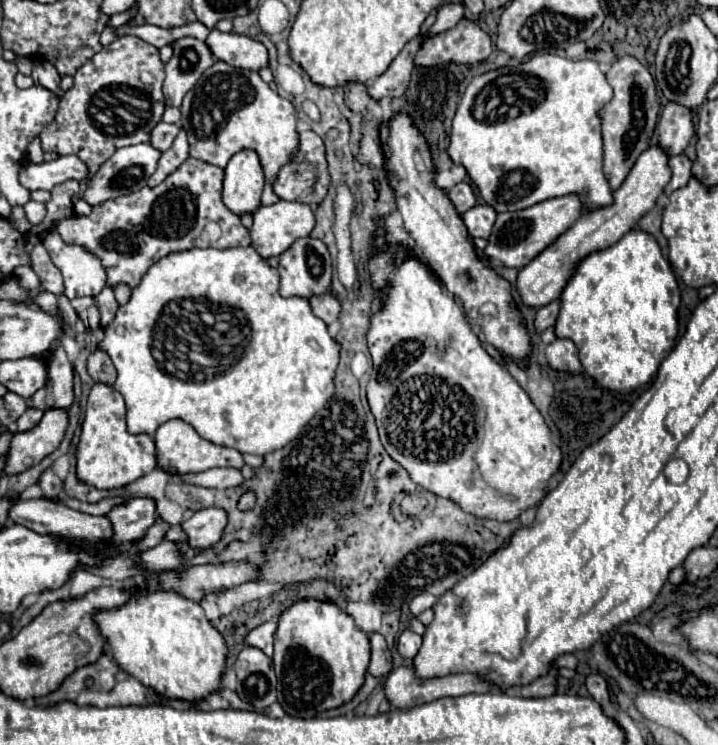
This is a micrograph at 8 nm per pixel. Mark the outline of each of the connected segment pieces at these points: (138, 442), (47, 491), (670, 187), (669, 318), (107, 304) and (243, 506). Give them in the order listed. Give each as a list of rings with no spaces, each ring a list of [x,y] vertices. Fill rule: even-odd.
[[[94,384],[86,404],[80,442],[76,446],[76,478],[98,490],[122,488],[156,468],[156,446],[148,434],[128,434],[126,406],[120,392],[106,384]]]
[[[46,468],[42,472],[38,484],[40,484],[42,492],[44,492],[44,498],[48,498],[48,500],[54,500],[54,498],[58,498],[62,494],[62,480],[52,472],[52,468]]]
[[[676,154],[676,156],[670,156],[670,168],[672,168],[672,178],[670,182],[666,184],[666,194],[672,194],[674,190],[682,188],[688,184],[688,180],[692,178],[692,162],[688,160],[686,154]]]
[[[630,230],[614,246],[586,256],[560,296],[562,308],[556,320],[556,336],[570,338],[580,354],[580,364],[600,386],[630,394],[644,388],[658,372],[660,362],[672,352],[678,334],[680,290],[670,264],[664,260],[656,240],[642,232]]]
[[[104,288],[96,296],[96,302],[98,302],[98,308],[100,308],[100,328],[106,328],[114,320],[116,310],[118,310],[118,302],[114,298],[114,292],[110,288]]]
[[[246,490],[238,500],[238,510],[246,512],[246,510],[252,510],[254,506],[256,506],[256,494],[252,490]]]

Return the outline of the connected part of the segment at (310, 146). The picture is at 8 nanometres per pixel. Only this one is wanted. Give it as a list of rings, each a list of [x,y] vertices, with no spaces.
[[[312,130],[308,132],[300,132],[300,144],[296,154],[292,156],[292,160],[282,166],[282,170],[278,172],[276,180],[274,180],[274,194],[280,200],[288,200],[288,202],[302,202],[308,206],[316,206],[324,200],[326,192],[330,186],[330,174],[328,174],[328,164],[326,164],[326,154],[324,154],[324,142],[318,134],[314,134]]]

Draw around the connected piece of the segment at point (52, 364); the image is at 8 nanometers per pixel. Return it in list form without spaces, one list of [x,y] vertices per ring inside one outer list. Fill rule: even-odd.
[[[60,340],[54,342],[54,346],[50,346],[48,374],[50,374],[52,394],[56,398],[56,408],[70,408],[70,404],[74,400],[74,390],[72,390],[74,368],[72,368]]]

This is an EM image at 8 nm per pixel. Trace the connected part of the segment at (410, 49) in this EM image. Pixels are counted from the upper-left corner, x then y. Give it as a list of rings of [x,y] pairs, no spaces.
[[[432,12],[426,22],[422,24],[422,30],[420,34],[414,39],[409,41],[402,52],[392,60],[392,64],[388,66],[388,70],[384,74],[380,74],[376,80],[372,80],[368,84],[368,92],[370,96],[374,96],[376,100],[384,98],[384,96],[390,96],[390,98],[396,98],[396,96],[402,96],[408,82],[410,82],[410,74],[412,74],[412,68],[414,68],[414,58],[418,48],[422,44],[422,38],[424,34],[430,30],[430,26],[434,24],[436,20],[436,14]]]

